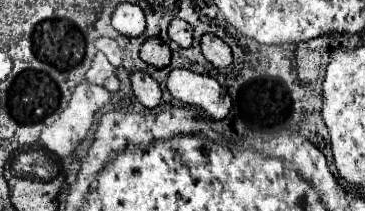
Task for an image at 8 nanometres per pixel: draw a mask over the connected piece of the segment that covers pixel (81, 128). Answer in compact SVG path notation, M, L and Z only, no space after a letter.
M91 82L79 84L65 112L59 114L59 118L39 134L39 144L59 158L71 154L87 136L95 112L103 108L109 98L111 92L103 86L93 86Z

